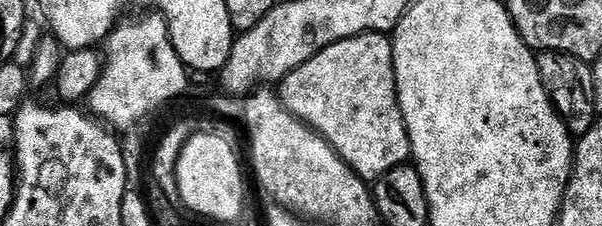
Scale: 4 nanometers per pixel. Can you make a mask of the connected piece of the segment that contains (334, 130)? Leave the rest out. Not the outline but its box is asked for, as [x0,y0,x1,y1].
[278,34,410,182]

